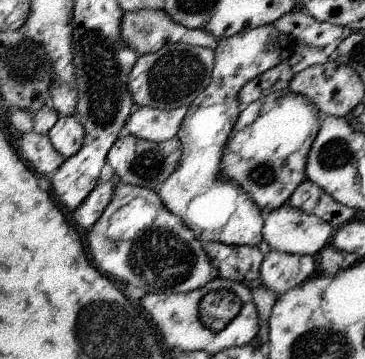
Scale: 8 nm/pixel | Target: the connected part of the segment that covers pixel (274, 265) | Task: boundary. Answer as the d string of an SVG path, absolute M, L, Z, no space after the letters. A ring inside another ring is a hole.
M271 249L261 263L261 286L281 295L292 287L302 285L311 278L316 269L315 258L311 255L294 255Z

